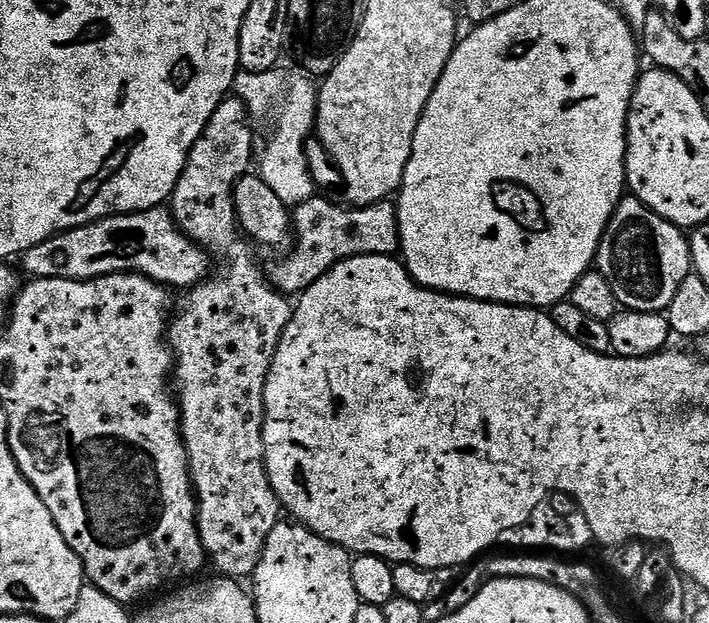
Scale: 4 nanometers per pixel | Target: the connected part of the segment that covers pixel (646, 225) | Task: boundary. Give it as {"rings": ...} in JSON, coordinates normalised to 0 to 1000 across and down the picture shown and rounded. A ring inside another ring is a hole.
{"rings":[[[890,311],[866,337],[841,403],[839,429],[860,453],[876,496],[889,501],[937,501],[951,485],[956,459],[976,437],[970,379],[939,350],[922,343]]]}

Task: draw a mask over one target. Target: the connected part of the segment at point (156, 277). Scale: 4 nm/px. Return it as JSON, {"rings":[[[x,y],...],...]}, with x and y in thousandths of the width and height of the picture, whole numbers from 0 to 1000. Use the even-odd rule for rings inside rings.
{"rings":[[[236,332],[213,334],[205,340],[178,340],[166,347],[152,347],[148,353],[134,353],[131,360],[100,366],[82,372],[65,388],[54,388],[44,401],[32,406],[34,430],[41,445],[52,449],[87,446],[89,449],[137,449],[145,443],[189,437],[205,443],[219,456],[228,456],[238,464],[264,465],[289,454],[295,448],[293,424],[296,413],[282,393],[260,377],[248,363],[248,352]]]}

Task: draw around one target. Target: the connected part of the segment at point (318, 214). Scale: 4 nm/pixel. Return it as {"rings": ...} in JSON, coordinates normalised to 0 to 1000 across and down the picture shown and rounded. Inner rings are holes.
{"rings":[[[441,311],[432,324],[416,329],[412,340],[412,406],[402,417],[392,419],[384,437],[381,430],[381,454],[389,467],[417,478],[485,417],[506,411],[557,413],[563,406],[564,364],[557,326],[537,324],[515,334],[484,332],[467,327],[451,311]]]}

